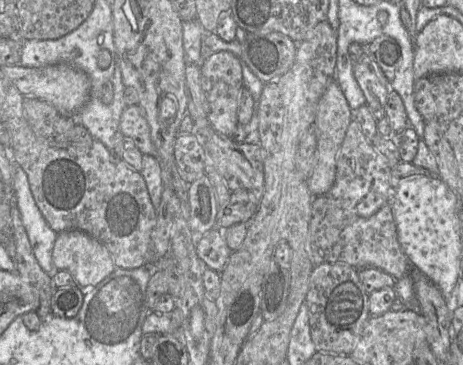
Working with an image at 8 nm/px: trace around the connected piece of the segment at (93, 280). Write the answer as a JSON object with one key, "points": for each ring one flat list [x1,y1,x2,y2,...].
{"points":[[78,229,58,233,52,260,55,270,67,270,78,286,95,286,116,268,107,248]]}

